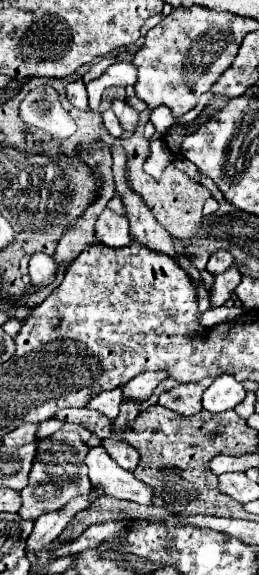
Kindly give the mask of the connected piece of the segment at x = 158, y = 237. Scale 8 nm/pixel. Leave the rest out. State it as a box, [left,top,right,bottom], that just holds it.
[112,148,176,256]

